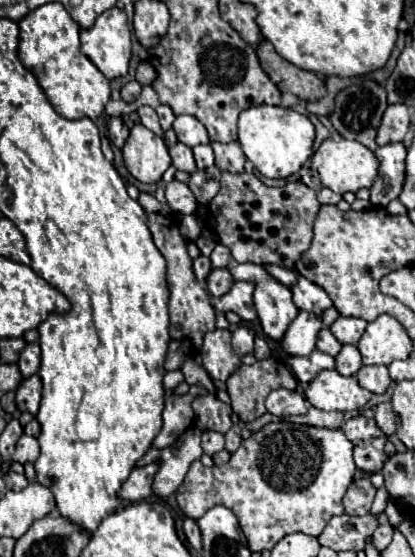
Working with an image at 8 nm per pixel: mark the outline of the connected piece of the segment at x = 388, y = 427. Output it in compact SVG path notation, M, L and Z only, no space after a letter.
M391 403L377 405L377 409L375 409L375 423L387 437L395 433L395 415L393 415L393 409L391 409Z

